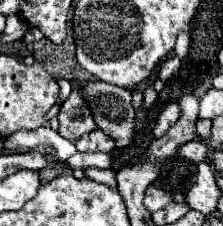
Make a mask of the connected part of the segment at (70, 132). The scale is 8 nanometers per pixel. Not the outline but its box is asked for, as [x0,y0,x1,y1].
[57,81,95,141]

